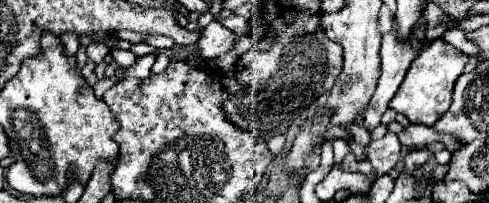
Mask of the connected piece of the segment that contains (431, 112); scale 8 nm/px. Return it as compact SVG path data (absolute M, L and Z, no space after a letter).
M443 38L433 40L411 62L411 68L407 70L403 84L399 86L399 92L393 96L389 106L395 112L405 114L409 118L409 122L413 122L413 124L433 126L439 120L439 116L443 112L447 112L447 108L451 106L451 94L453 94L455 80L463 74L463 68L467 62L469 62L469 56L459 52L451 44L447 44Z

